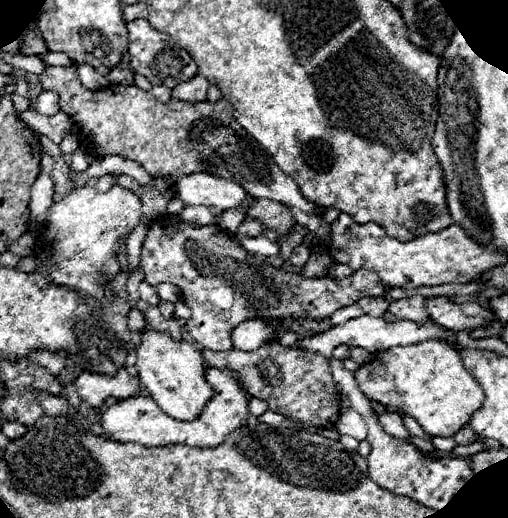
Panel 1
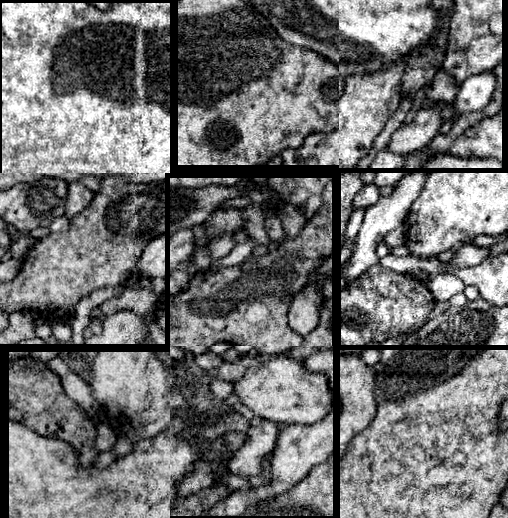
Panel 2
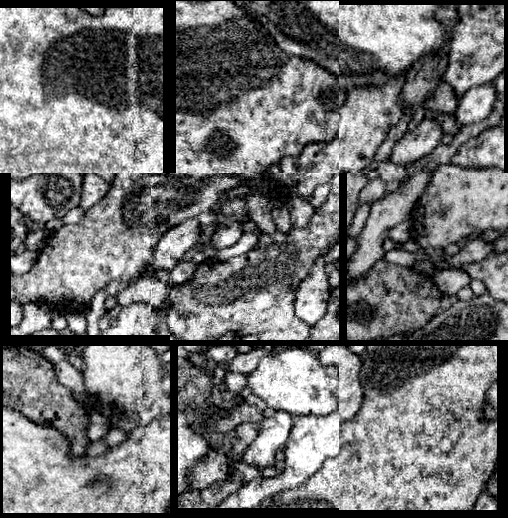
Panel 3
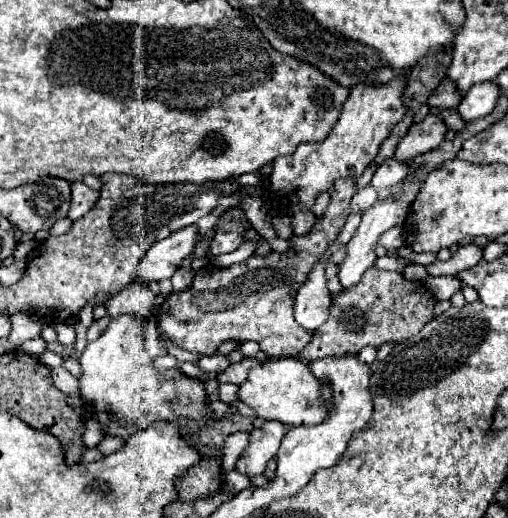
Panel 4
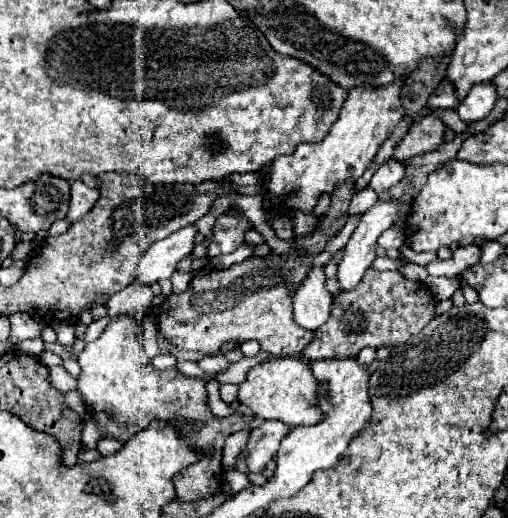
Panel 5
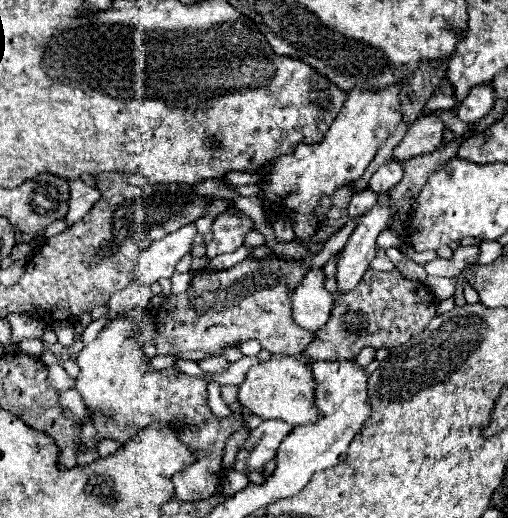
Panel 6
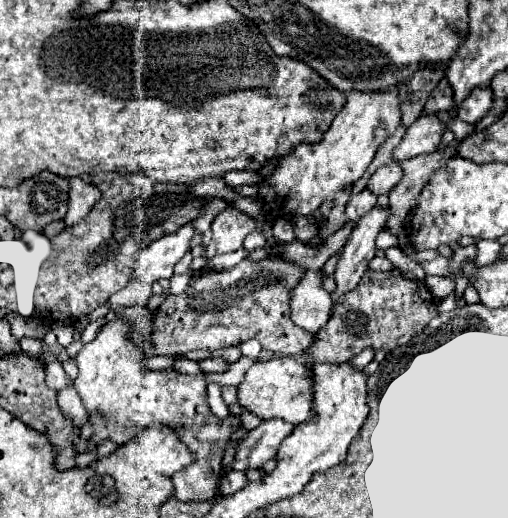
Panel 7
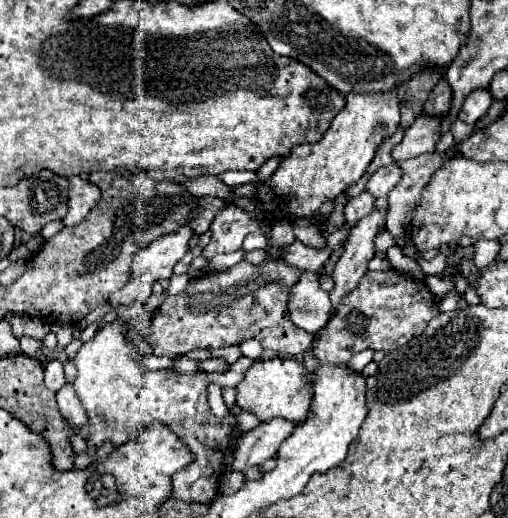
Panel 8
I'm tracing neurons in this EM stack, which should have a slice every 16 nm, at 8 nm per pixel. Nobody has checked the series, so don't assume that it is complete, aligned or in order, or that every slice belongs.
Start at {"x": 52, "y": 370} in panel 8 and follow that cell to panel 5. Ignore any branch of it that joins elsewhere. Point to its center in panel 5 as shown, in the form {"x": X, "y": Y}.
{"x": 60, "y": 378}

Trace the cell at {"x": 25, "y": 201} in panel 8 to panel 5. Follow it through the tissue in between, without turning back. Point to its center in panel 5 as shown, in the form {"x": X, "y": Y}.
{"x": 34, "y": 206}

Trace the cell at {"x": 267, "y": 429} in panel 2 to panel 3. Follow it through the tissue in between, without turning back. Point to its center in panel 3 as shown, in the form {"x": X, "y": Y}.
{"x": 274, "y": 432}

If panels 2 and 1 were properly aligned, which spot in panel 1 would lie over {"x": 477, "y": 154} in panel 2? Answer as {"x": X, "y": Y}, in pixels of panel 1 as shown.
{"x": 477, "y": 375}

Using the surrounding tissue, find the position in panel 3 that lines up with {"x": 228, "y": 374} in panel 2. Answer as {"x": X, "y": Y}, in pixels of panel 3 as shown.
{"x": 242, "y": 366}

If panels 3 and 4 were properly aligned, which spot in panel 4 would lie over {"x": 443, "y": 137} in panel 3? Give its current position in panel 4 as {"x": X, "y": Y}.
{"x": 447, "y": 132}

